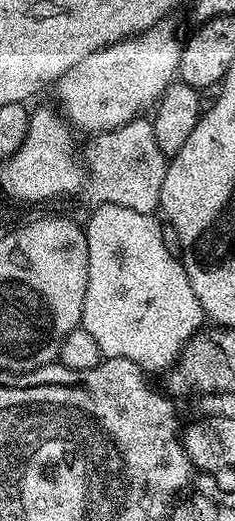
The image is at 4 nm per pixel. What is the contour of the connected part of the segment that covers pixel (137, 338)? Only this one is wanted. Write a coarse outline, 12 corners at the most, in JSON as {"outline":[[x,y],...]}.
{"outline":[[163,223],[84,224],[81,326],[104,358],[168,372],[203,312]]}

